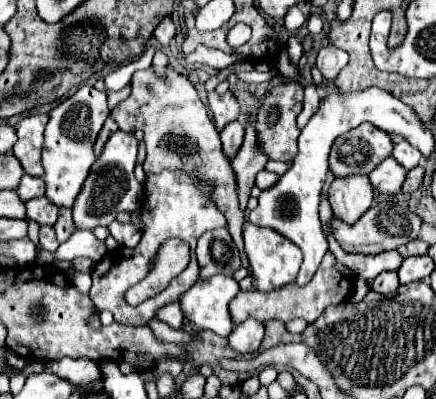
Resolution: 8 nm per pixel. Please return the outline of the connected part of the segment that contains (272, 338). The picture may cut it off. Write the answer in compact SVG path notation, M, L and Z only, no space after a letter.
M264 321L264 327L266 327L266 333L264 333L264 339L262 339L262 345L258 351L270 349L270 347L280 345L280 343L296 341L296 335L292 335L282 321Z

